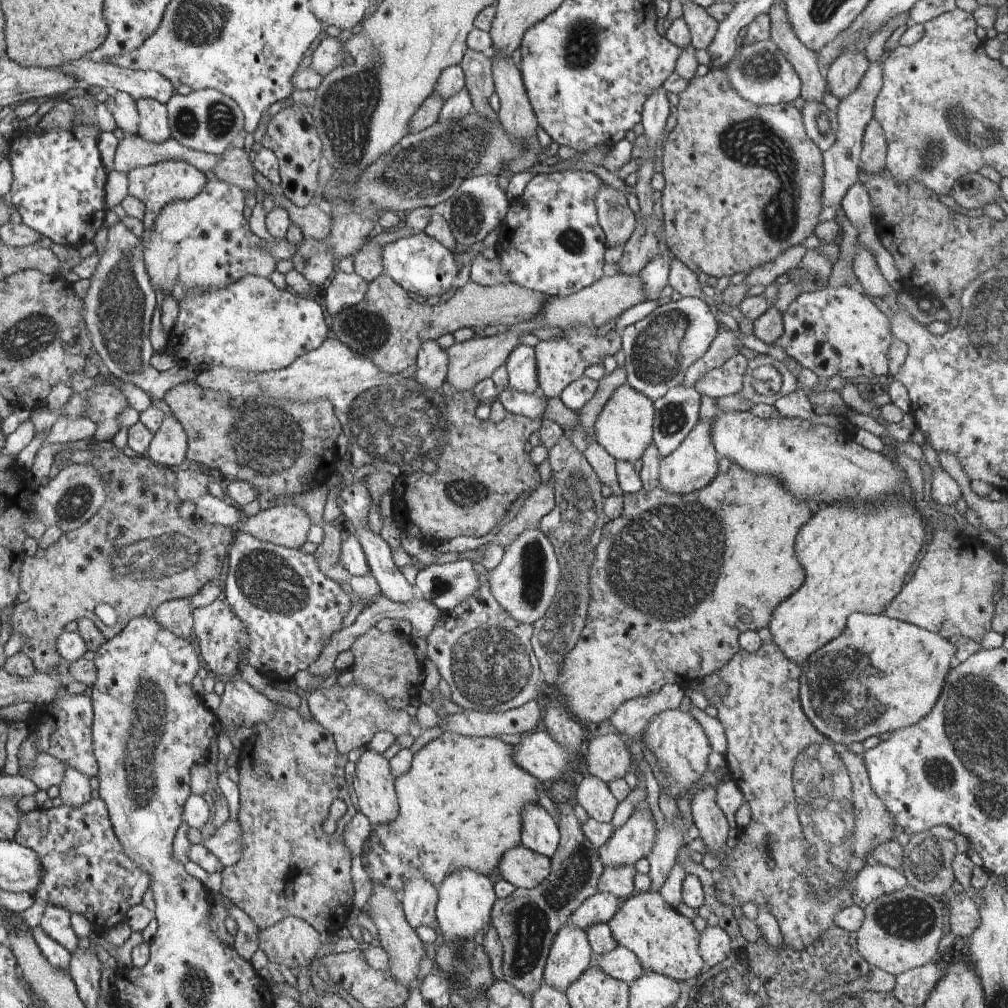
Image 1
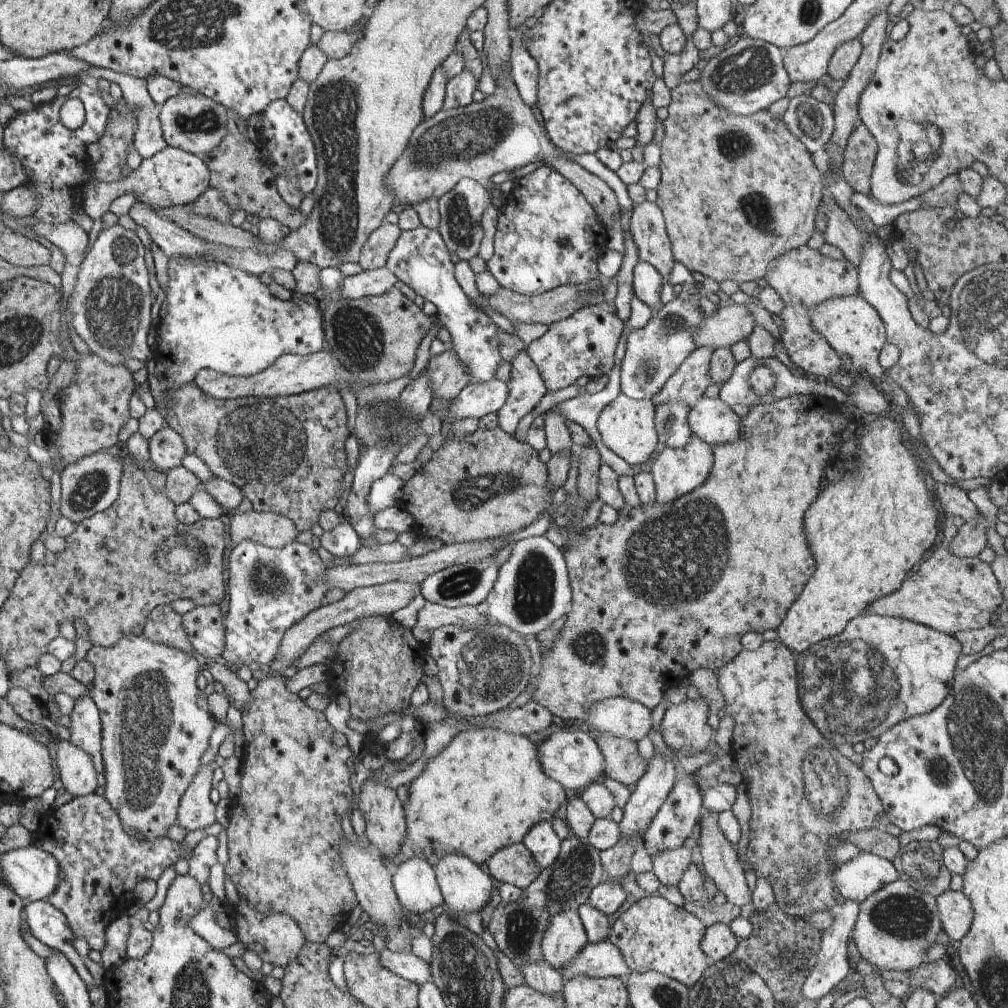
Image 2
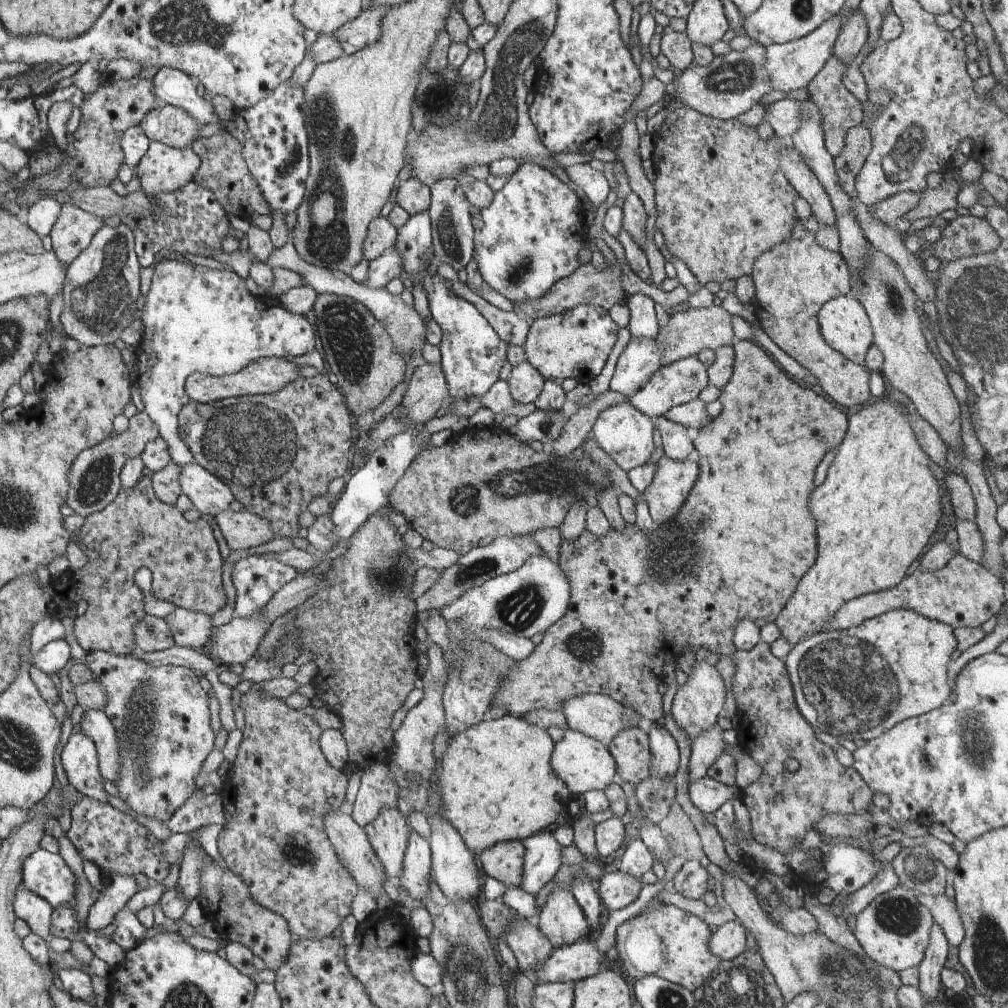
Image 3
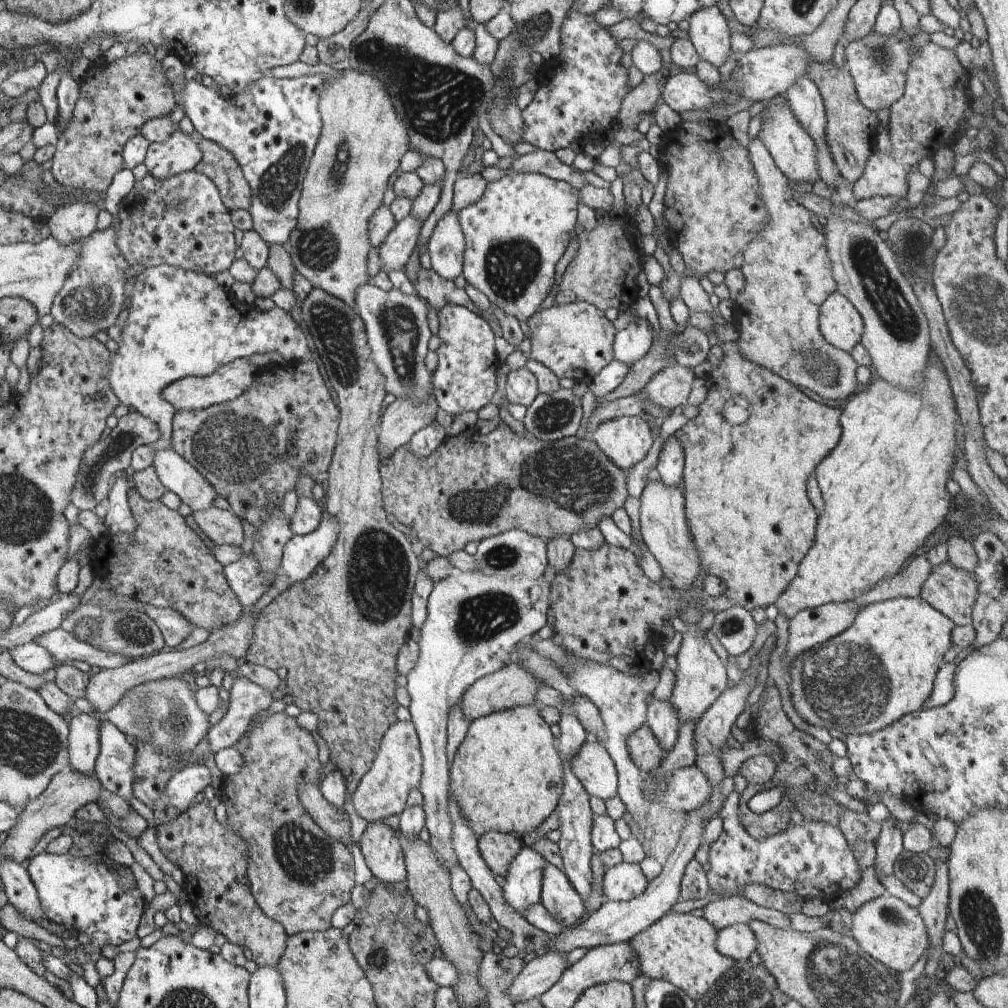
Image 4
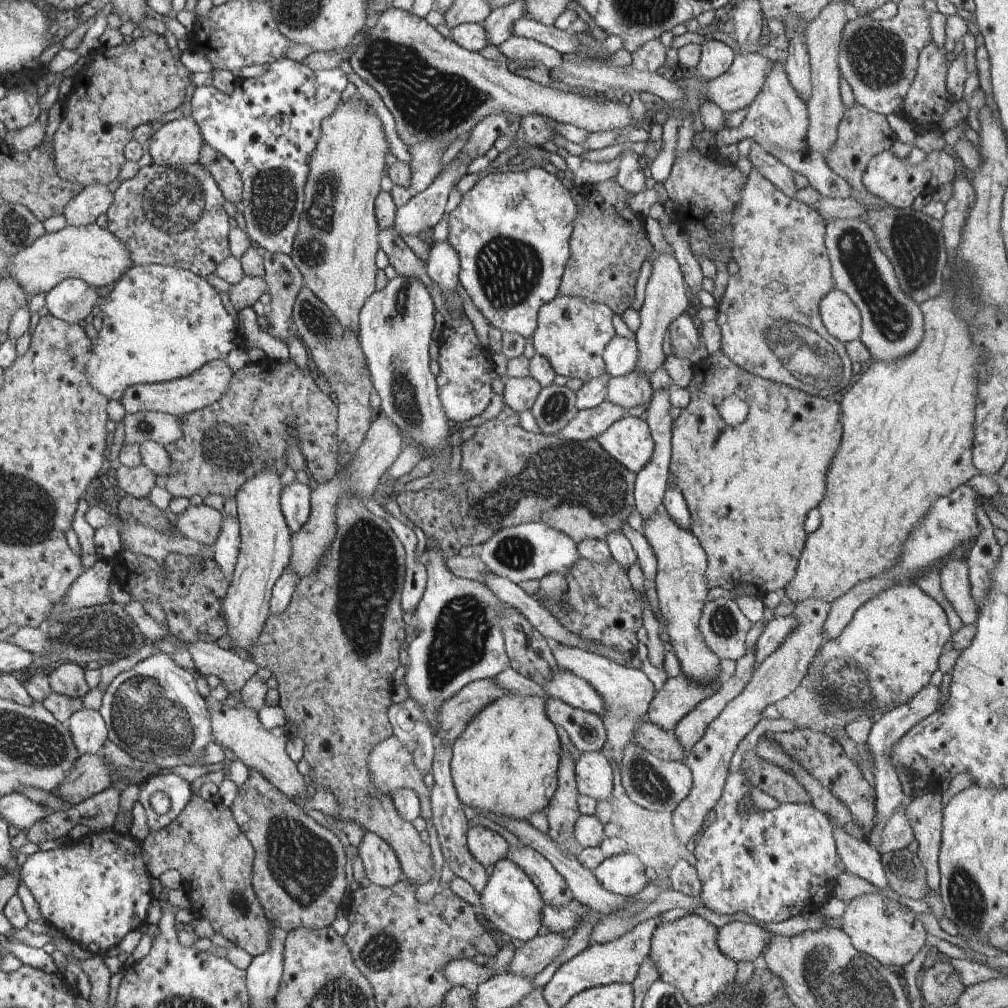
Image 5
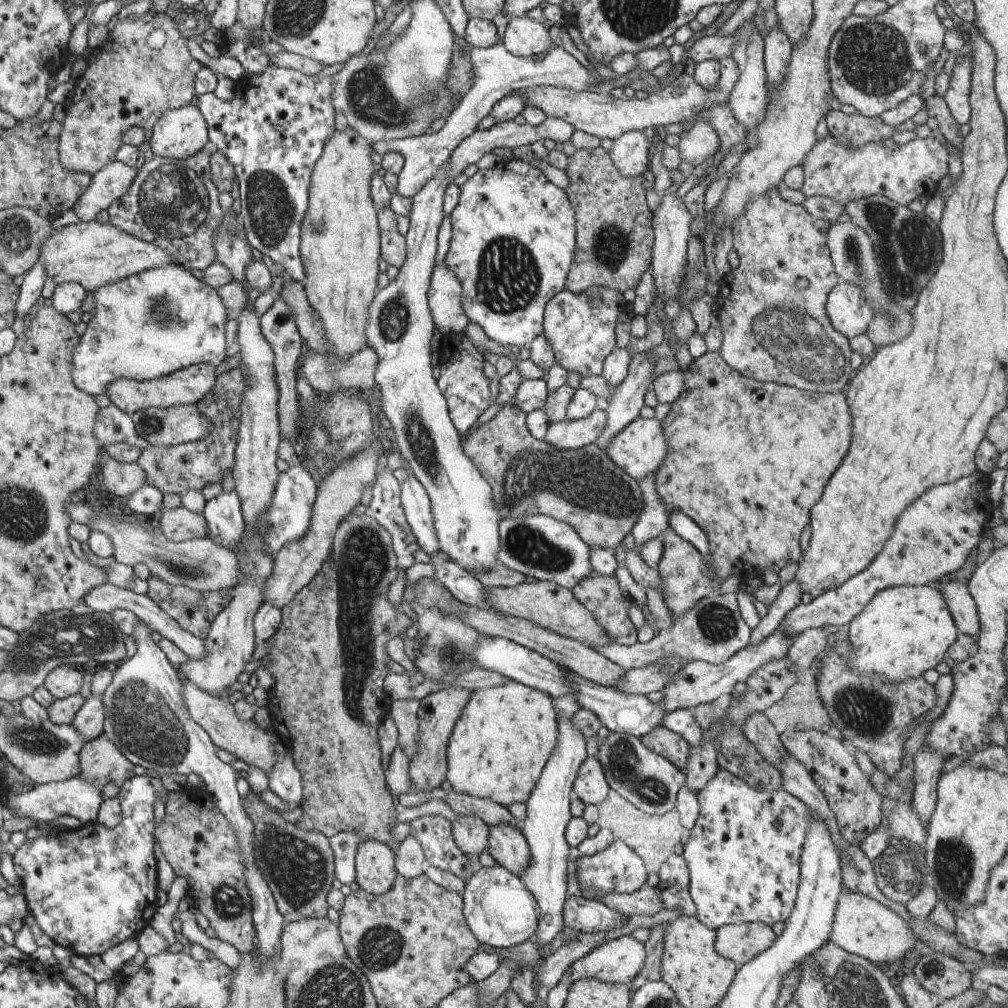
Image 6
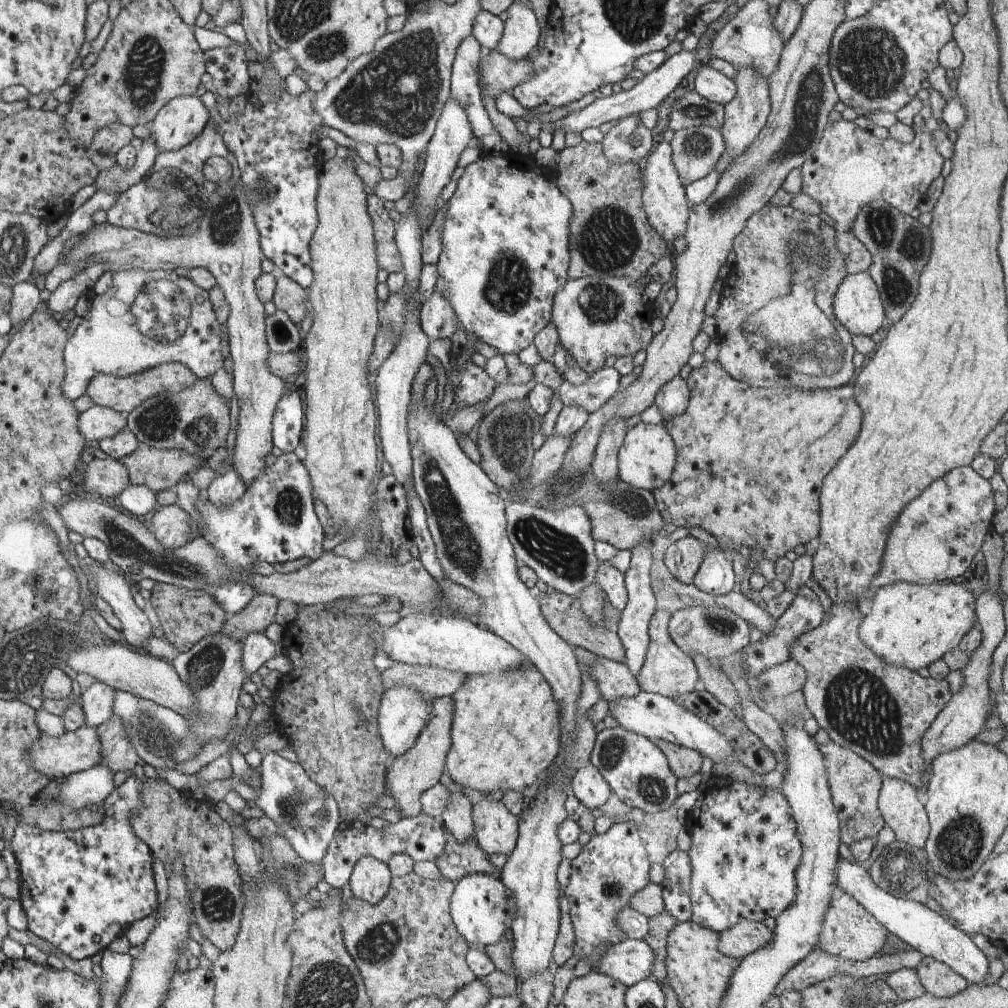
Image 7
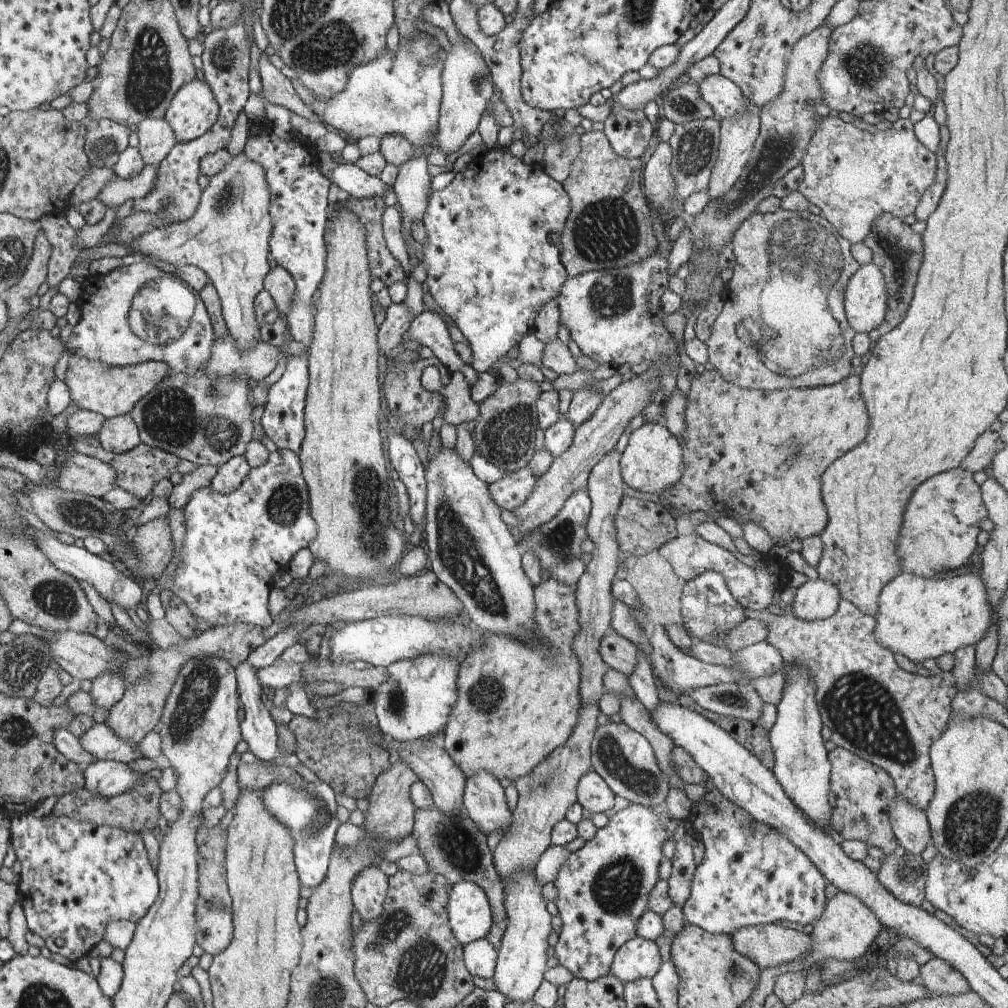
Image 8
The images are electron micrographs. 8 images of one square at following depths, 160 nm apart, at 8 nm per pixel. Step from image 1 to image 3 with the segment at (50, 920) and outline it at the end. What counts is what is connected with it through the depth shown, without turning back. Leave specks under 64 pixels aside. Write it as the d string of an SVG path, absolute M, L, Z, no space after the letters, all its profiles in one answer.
M25 886L18 887L18 893L14 897L14 914L27 924L32 934L37 934L48 944L52 936L49 934L49 922L51 921L51 908L49 904L29 892Z

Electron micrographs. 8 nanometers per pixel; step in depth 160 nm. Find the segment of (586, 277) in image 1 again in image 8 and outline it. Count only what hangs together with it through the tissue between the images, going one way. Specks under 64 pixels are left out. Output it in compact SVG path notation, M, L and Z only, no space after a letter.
M493 146L493 148L484 150L480 154L474 156L473 164L467 170L458 172L452 182L447 184L445 188L438 191L431 191L430 200L426 206L426 212L423 215L422 223L426 232L425 245L422 248L421 262L426 267L426 283L427 290L432 296L435 304L443 310L459 329L459 332L469 342L470 351L473 360L470 366L477 373L482 373L496 362L497 358L505 356L513 346L517 346L517 342L523 338L523 335L529 334L534 328L534 320L540 308L553 301L559 294L561 285L568 277L567 271L563 268L560 261L560 252L562 244L560 238L562 230L569 214L570 200L567 193L563 190L562 183L553 180L542 168L537 164L523 164L520 158L513 157L507 149Z

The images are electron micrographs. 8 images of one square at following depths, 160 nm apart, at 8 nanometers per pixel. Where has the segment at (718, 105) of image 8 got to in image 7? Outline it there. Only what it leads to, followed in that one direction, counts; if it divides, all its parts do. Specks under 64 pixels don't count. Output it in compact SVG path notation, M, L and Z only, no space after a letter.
M701 65L693 78L691 88L708 101L725 106L736 93L734 79L730 79L722 72Z

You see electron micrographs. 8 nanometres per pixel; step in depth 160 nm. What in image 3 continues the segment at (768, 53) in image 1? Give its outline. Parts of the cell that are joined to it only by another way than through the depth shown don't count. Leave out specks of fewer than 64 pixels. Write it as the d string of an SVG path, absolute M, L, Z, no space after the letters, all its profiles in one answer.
M751 44L744 50L731 50L724 56L714 56L712 62L707 66L698 66L691 64L687 69L684 69L681 74L673 79L669 86L667 86L666 99L673 98L689 106L689 108L699 112L705 116L713 117L715 119L731 120L735 119L739 114L744 114L749 111L751 106L759 103L762 96L770 92L769 78L765 72L765 52L763 52L761 44Z

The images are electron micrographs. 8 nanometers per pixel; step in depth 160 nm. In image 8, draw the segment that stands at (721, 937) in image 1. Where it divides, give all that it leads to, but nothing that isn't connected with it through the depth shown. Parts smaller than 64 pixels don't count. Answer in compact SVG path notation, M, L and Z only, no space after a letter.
M774 923L738 928L730 935L730 939L735 952L754 962L761 970L777 966L782 966L784 969L785 964L790 960L809 953L811 942L810 935L783 928Z

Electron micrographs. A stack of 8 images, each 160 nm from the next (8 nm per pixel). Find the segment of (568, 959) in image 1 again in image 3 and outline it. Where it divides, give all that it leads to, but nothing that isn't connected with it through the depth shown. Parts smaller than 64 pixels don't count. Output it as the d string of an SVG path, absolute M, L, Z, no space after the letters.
M563 886L547 894L534 923L554 950L592 936L585 914L570 890Z

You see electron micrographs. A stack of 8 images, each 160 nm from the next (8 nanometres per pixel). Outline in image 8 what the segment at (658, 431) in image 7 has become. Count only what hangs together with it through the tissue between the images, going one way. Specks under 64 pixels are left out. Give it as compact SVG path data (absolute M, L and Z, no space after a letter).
M661 422L644 423L631 431L619 462L622 481L639 492L660 493L679 480L684 467L680 442Z

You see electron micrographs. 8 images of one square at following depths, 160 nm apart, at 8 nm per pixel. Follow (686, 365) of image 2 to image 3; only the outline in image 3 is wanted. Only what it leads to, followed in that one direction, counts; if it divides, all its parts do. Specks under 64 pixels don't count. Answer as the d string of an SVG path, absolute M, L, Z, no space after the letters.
M694 356L686 357L669 365L660 367L649 381L639 388L629 399L633 408L637 408L643 416L648 418L661 417L669 408L686 404L697 399L699 392L707 385L705 367Z

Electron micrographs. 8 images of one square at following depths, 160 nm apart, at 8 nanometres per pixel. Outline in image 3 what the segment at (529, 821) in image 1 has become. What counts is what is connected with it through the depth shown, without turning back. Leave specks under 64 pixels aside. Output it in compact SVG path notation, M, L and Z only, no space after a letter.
M551 829L534 833L522 841L524 852L519 888L535 896L560 866L560 845L554 840Z

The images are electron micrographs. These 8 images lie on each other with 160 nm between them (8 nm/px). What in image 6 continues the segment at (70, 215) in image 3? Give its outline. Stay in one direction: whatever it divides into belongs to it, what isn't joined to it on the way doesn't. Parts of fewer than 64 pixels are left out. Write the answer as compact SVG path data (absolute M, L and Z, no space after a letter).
M117 160L91 176L88 188L75 201L72 211L83 222L93 221L95 214L115 202L127 188L139 169L125 166Z

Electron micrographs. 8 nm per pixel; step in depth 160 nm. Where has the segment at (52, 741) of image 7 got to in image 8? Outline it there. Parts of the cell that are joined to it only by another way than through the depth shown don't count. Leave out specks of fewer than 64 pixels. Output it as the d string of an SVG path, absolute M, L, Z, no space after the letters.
M103 722L94 723L78 738L78 743L93 761L112 760L127 764L141 758L137 744L124 741Z

